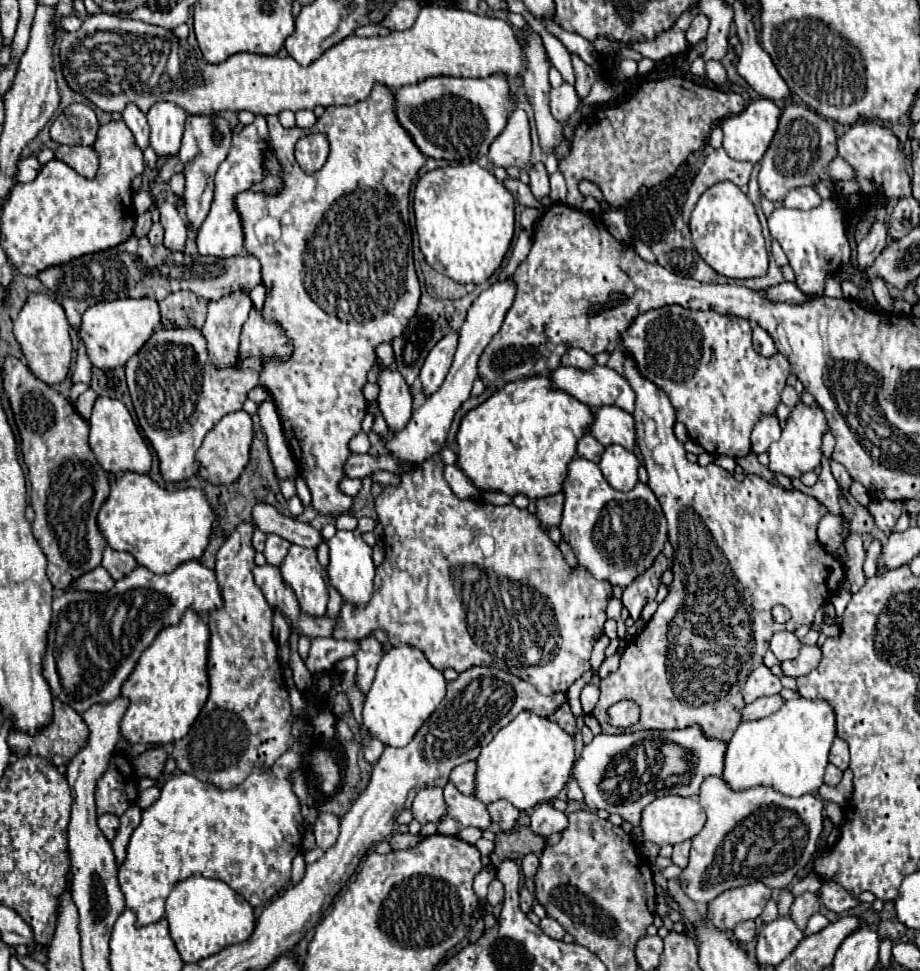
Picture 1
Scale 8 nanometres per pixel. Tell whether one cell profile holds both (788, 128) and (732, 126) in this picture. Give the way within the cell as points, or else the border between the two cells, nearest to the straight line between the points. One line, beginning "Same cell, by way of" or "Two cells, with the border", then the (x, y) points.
Two cells, with the border (760, 162), (777, 132), (782, 105)

